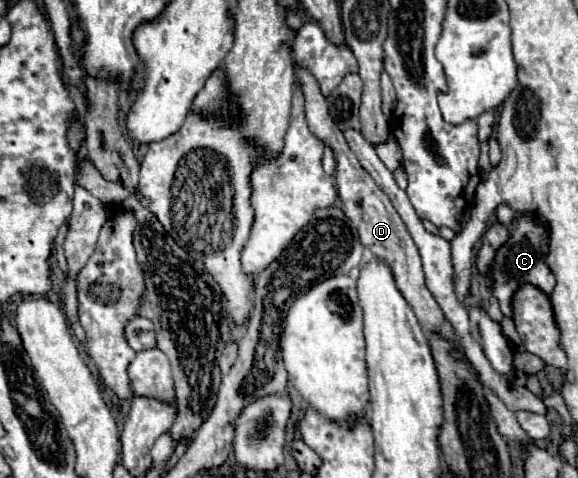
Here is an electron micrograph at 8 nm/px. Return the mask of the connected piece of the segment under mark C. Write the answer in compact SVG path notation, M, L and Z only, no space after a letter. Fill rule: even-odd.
M525 211L525 213L517 213L517 217L511 221L509 233L511 235L509 235L507 243L503 243L495 251L493 263L489 265L489 277L493 281L491 295L499 301L499 309L503 313L503 317L507 317L507 319L513 317L513 311L511 311L513 293L517 293L517 289L523 283L535 285L547 297L551 297L551 293L555 289L555 275L545 261L549 255L549 227L545 223L541 223L533 213Z

